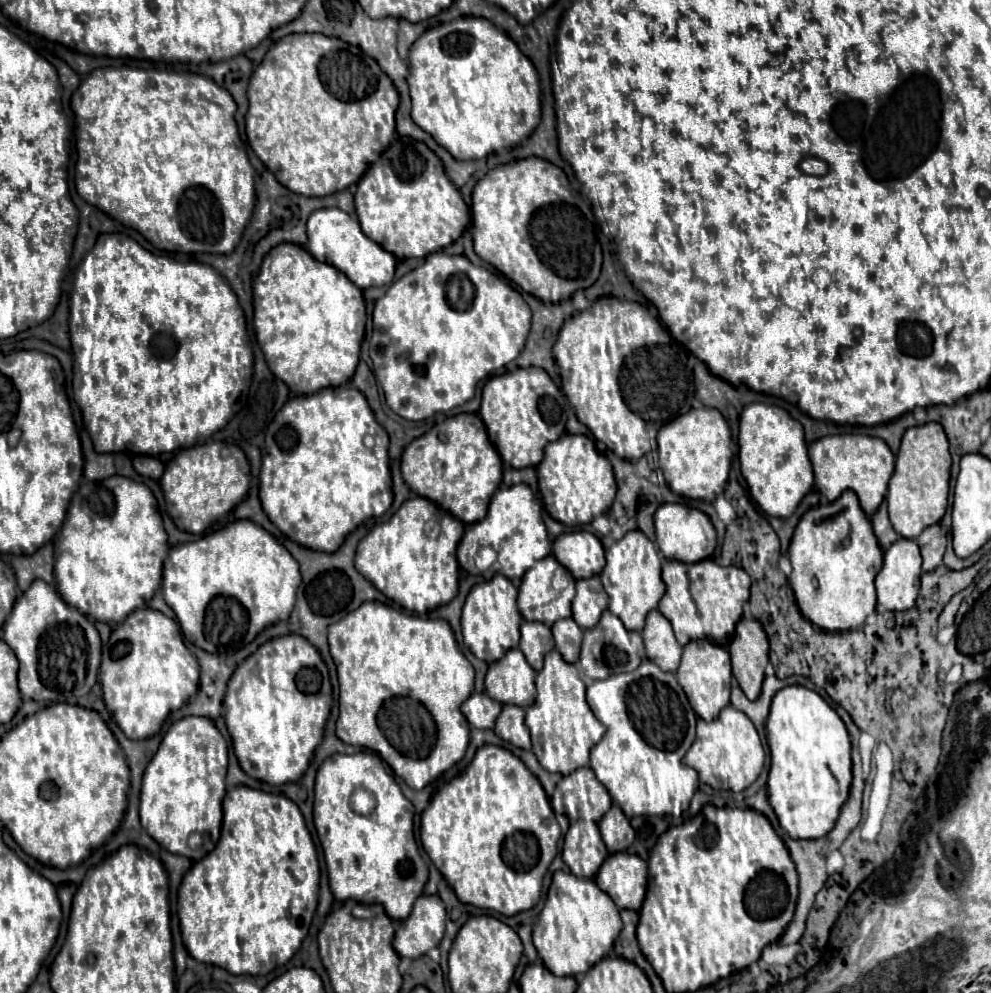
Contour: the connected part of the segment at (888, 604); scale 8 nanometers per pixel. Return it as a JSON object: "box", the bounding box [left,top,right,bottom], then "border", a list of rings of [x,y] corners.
{"box":[876,537,922,611],"border":[[[900,537],[894,541],[884,553],[884,567],[876,575],[876,593],[878,593],[878,607],[888,611],[908,611],[914,607],[920,591],[920,577],[922,577],[922,557],[920,549],[912,539]]]}

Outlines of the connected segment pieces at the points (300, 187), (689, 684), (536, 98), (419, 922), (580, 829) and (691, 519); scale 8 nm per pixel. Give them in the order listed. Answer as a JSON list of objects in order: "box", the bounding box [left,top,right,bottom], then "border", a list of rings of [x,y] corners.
[{"box":[246,33,401,197],"border":[[[294,33],[274,43],[260,67],[250,77],[248,101],[246,137],[250,147],[286,189],[306,197],[326,197],[358,183],[358,179],[382,155],[382,151],[401,137],[395,123],[398,93],[390,77],[358,47],[322,33]]]},{"box":[676,639,732,721],"border":[[[708,639],[692,641],[684,647],[682,661],[676,671],[676,679],[682,685],[696,715],[700,715],[704,721],[716,719],[718,713],[722,711],[722,707],[726,707],[730,703],[730,683],[732,683],[730,653]]]},{"box":[406,17,540,159],"border":[[[458,17],[450,23],[442,23],[442,25],[436,25],[432,29],[424,31],[414,41],[414,47],[410,47],[406,83],[410,87],[410,99],[412,99],[412,113],[410,115],[412,115],[414,123],[418,127],[422,127],[426,133],[430,133],[440,147],[446,147],[446,151],[450,151],[450,155],[454,155],[454,159],[482,159],[482,157],[488,157],[492,153],[512,149],[512,147],[520,145],[520,141],[524,141],[540,123],[540,79],[538,79],[534,65],[530,63],[528,57],[522,55],[518,45],[504,31],[500,31],[488,19],[482,19],[482,17]]]},{"box":[394,895,446,959],"border":[[[422,895],[416,899],[408,919],[398,923],[394,951],[406,959],[418,959],[444,937],[446,909],[438,895]]]},{"box":[562,819,608,879],"border":[[[578,819],[570,825],[564,837],[562,859],[576,877],[592,879],[606,855],[608,851],[596,823]]]},{"box":[654,503,716,563],"border":[[[664,503],[658,507],[654,515],[654,523],[656,523],[656,543],[664,559],[680,561],[680,563],[698,563],[702,559],[712,557],[716,547],[716,531],[708,515],[704,515],[702,511],[678,503]]]}]

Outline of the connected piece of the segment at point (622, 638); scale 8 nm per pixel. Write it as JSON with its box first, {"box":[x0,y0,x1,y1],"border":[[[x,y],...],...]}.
{"box":[580,611,644,679],"border":[[[604,611],[600,623],[594,629],[584,631],[584,643],[580,651],[580,669],[590,679],[606,679],[616,673],[634,671],[634,667],[638,667],[638,663],[642,661],[642,655],[644,655],[642,635],[638,631],[628,631],[616,615],[612,615],[610,611]]]}

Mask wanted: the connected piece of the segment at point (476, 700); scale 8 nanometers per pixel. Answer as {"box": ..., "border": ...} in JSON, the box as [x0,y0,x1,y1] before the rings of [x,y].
{"box":[462,693,502,729],"border":[[[472,693],[466,703],[462,703],[462,713],[470,727],[476,729],[492,729],[498,715],[502,711],[502,703],[490,699],[486,693]]]}

